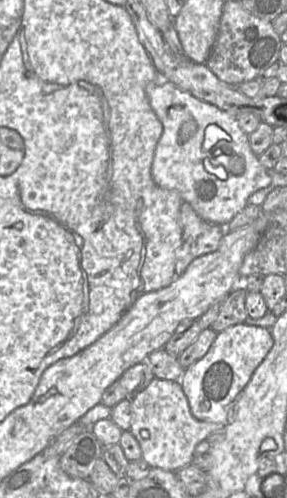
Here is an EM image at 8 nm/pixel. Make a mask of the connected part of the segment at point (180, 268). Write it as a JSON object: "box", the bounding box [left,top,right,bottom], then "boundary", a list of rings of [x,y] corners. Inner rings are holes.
{"box":[176,201,225,276],"boundary":[[[185,201],[180,207],[181,245],[177,252],[176,276],[180,276],[196,258],[216,251],[225,227],[202,219]]]}

